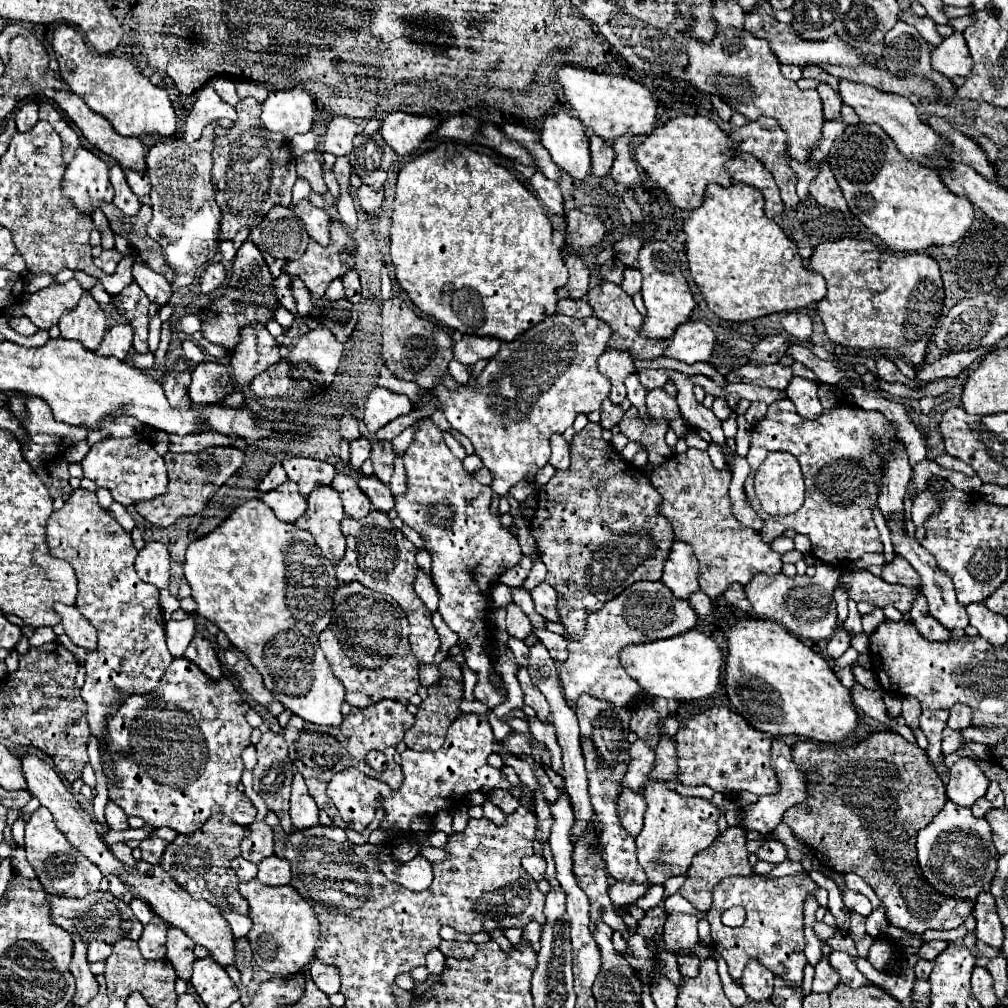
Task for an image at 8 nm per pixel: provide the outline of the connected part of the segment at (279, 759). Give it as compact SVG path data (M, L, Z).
M266 731L266 733L262 733L260 741L254 747L258 753L258 763L254 767L254 791L264 799L268 809L280 817L280 825L284 829L284 835L288 837L292 831L290 829L290 815L288 815L288 801L290 801L290 785L292 785L292 777L294 777L296 769L294 769L292 761L288 759L286 741L280 733Z

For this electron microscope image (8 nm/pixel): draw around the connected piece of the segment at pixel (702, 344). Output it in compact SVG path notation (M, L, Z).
M688 321L674 331L670 345L664 349L664 357L672 357L692 365L696 361L708 361L712 357L712 349L712 329L702 321Z

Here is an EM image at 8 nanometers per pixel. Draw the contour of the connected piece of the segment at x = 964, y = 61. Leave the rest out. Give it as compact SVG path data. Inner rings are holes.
M952 33L932 51L932 69L942 73L944 77L966 77L972 67L972 59L968 57L968 49L964 45L962 33Z

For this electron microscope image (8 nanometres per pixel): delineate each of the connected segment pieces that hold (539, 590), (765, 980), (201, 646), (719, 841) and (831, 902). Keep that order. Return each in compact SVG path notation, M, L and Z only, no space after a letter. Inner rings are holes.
M548 583L536 585L530 591L530 595L532 595L532 601L534 601L536 613L546 617L548 621L558 621L560 619L560 617L556 617L556 591Z
M750 961L744 969L740 985L748 999L766 1001L774 991L774 975L768 973L768 969L764 969L764 965L760 965L758 961Z
M194 635L192 643L188 645L188 649L184 651L184 657L188 661L192 661L194 665L198 665L210 679L218 681L222 677L222 669L220 669L220 661L216 661L216 651L214 647L200 635Z
M730 827L724 833L720 833L714 843L700 851L686 875L684 885L678 889L678 893L688 899L700 913L706 913L710 909L710 899L712 899L712 889L716 887L716 883L720 883L724 877L732 877L732 875L740 875L746 877L752 873L752 867L748 863L748 851L746 851L746 831L742 827Z
M816 869L811 874L812 879L828 891L828 910L834 915L839 930L848 933L850 931L850 911L845 907L837 885L829 878L825 878Z

